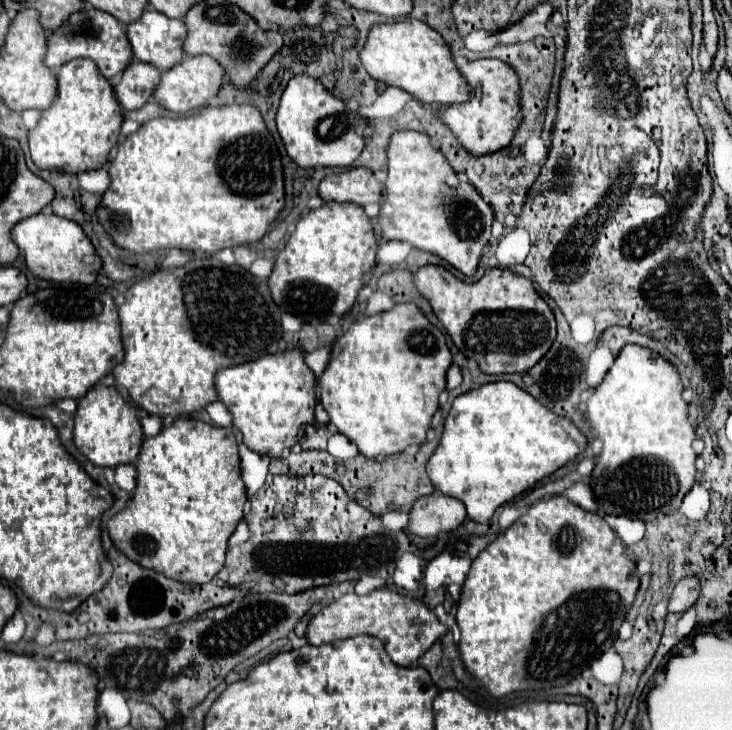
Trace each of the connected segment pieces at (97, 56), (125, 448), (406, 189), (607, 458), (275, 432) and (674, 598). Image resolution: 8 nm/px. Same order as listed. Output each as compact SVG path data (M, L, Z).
M88 4L82 10L70 14L58 30L48 32L46 40L48 40L48 48L46 48L44 64L52 70L58 70L62 64L76 58L90 58L92 62L96 62L98 70L104 74L106 80L114 80L132 62L132 48L128 46L128 38L120 22L112 14L94 10Z
M94 386L78 400L74 414L74 444L96 466L116 468L118 464L134 464L142 442L142 428L136 418L136 406L126 402L114 386Z
M400 130L390 136L388 176L380 202L380 234L384 240L402 240L418 250L446 260L464 276L476 272L482 248L490 240L492 210L468 182L458 182L446 158L432 148L422 132Z
M628 344L620 350L618 358L614 360L612 368L606 372L604 376L604 382L592 392L592 396L586 400L586 418L590 422L590 428L596 432L596 436L602 440L602 452L598 454L596 458L596 464L594 464L594 470L592 470L592 476L590 476L590 488L594 492L594 498L598 502L598 508L604 512L604 514L614 514L614 516L630 516L630 518L636 518L636 520L644 520L644 522L650 522L650 520L656 520L660 514L670 514L674 510L680 508L680 502L684 498L684 494L692 488L692 484L696 482L696 468L694 468L694 460L696 460L696 452L692 450L692 440L696 436L694 428L688 424L688 404L682 400L682 382L680 382L680 376L678 376L678 370L666 362L662 356L658 356L656 352L652 350L646 350L642 346L636 346L636 344Z
M286 350L278 352L272 356L262 356L258 360L252 360L248 364L224 368L216 374L214 378L216 392L220 402L228 408L232 414L234 426L242 432L244 444L268 458L280 458L284 450L290 450L302 436L304 436L304 426L314 422L314 406L316 406L316 396L314 396L314 374L308 370L304 362L304 352L300 350Z
M684 578L676 584L670 600L668 600L668 612L680 614L686 612L690 606L694 606L698 598L698 580L696 578Z

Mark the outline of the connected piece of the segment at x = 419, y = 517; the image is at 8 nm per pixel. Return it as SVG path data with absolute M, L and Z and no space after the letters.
M440 492L414 502L408 520L408 532L420 538L434 538L440 532L452 532L464 522L464 504L446 498Z

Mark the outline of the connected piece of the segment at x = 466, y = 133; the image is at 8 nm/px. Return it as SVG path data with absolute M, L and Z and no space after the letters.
M472 60L460 68L460 74L472 86L472 98L464 104L444 106L436 112L440 122L450 128L460 146L472 156L484 156L510 144L520 124L520 98L516 72L500 60Z

